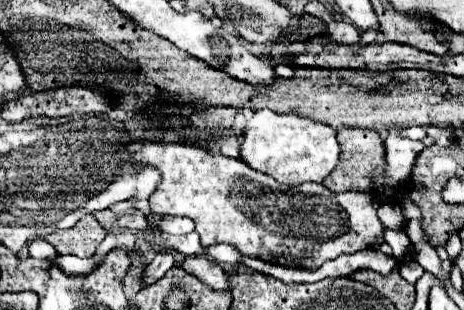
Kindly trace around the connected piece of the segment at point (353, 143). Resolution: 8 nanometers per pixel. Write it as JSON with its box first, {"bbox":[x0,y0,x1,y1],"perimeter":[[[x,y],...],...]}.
{"bbox":[324,129,386,197],"perimeter":[[[340,129],[338,131],[340,143],[340,163],[336,169],[324,179],[324,185],[334,191],[366,191],[372,197],[386,197],[384,195],[384,167],[386,167],[386,153],[384,143],[378,131],[372,129]]]}

